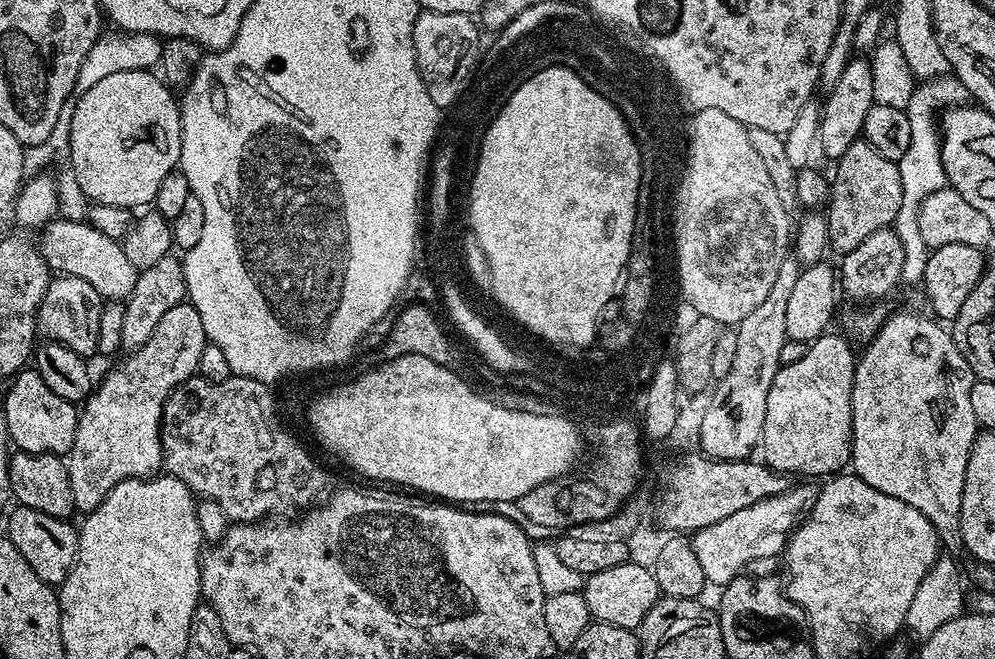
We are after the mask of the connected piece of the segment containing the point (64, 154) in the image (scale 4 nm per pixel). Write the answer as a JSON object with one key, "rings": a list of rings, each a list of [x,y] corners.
{"rings":[[[118,32],[113,33],[103,33],[90,48],[90,53],[86,54],[86,58],[82,60],[74,88],[62,104],[61,113],[58,114],[58,122],[55,124],[54,130],[50,132],[50,137],[46,138],[45,142],[29,145],[25,149],[23,156],[25,171],[38,172],[45,169],[42,167],[50,166],[56,161],[63,163],[69,161],[70,124],[74,118],[74,107],[77,106],[78,98],[82,94],[86,94],[91,86],[102,82],[102,78],[106,78],[107,75],[122,73],[124,70],[142,69],[147,71],[155,69],[159,65],[163,48],[163,41],[159,37],[144,33],[127,33],[126,35]]]}

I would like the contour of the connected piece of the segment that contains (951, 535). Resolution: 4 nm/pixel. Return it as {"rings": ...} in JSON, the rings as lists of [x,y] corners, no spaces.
{"rings":[[[896,312],[885,319],[884,324],[877,330],[876,335],[863,345],[864,353],[859,353],[856,361],[856,373],[852,383],[852,459],[850,468],[855,475],[862,478],[874,490],[882,490],[882,494],[890,494],[890,498],[898,498],[898,502],[906,502],[906,506],[914,506],[935,526],[941,541],[955,541],[959,537],[959,514],[962,506],[963,483],[966,475],[966,464],[970,459],[971,448],[974,446],[978,433],[978,425],[974,418],[974,409],[970,407],[970,386],[974,379],[971,366],[958,350],[952,340],[951,331],[941,326],[935,319],[927,320],[916,312]]]}

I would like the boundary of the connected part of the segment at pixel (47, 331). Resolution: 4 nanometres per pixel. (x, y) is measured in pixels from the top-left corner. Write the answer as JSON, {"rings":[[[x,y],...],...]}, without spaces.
{"rings":[[[57,275],[49,279],[48,289],[40,303],[36,315],[36,327],[45,341],[61,344],[85,358],[95,357],[98,352],[98,322],[104,309],[105,301],[90,286],[90,282],[82,282],[82,278]]]}

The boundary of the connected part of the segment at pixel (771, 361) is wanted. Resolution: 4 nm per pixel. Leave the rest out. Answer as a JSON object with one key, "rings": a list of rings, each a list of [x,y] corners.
{"rings":[[[789,258],[778,266],[778,278],[770,294],[755,310],[750,310],[734,330],[738,334],[738,351],[734,366],[726,378],[715,381],[712,397],[700,416],[700,448],[705,457],[713,460],[746,460],[757,451],[764,435],[766,422],[766,397],[770,395],[770,382],[780,369],[782,346],[788,341],[786,334],[786,302],[798,282],[801,265]]]}

